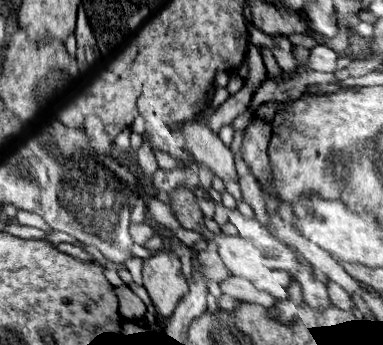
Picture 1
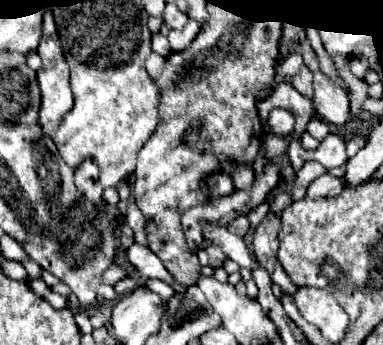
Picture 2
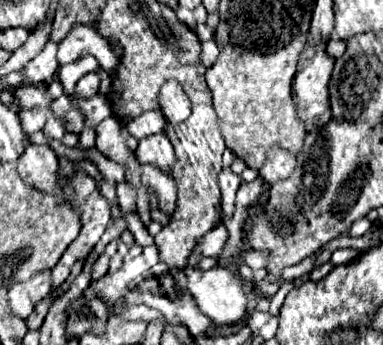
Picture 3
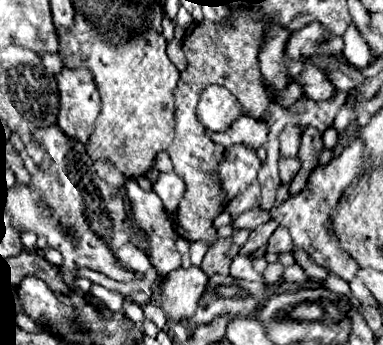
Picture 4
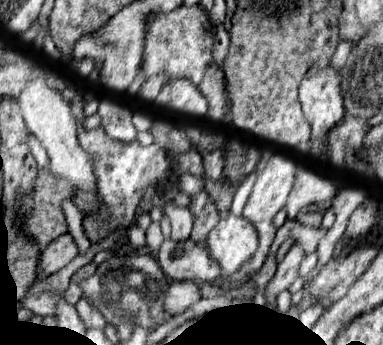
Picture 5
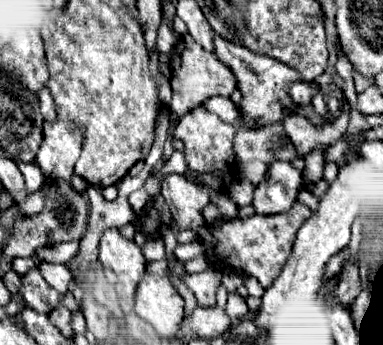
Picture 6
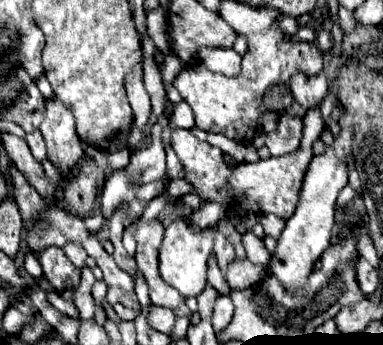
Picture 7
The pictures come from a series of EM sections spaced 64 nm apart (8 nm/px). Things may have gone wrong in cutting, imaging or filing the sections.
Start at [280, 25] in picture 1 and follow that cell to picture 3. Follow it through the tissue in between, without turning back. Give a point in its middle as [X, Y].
[87, 87]

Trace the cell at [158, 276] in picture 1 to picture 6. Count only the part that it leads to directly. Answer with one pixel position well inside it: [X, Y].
[158, 302]

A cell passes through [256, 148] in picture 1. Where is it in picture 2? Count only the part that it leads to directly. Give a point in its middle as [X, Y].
[266, 237]

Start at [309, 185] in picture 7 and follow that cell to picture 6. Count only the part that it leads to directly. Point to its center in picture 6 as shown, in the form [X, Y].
[327, 234]

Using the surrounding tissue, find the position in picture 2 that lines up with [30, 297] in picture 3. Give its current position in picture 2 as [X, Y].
[322, 321]

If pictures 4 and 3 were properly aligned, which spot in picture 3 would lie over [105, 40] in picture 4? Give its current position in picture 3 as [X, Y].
[282, 41]

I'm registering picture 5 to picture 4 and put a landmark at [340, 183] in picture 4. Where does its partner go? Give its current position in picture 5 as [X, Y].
[83, 151]

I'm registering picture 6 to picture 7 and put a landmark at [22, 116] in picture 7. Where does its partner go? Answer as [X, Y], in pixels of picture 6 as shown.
[24, 147]

